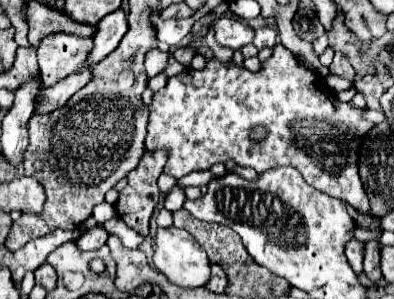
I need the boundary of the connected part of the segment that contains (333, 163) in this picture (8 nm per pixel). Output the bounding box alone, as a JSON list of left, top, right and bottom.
[145,39,373,213]

